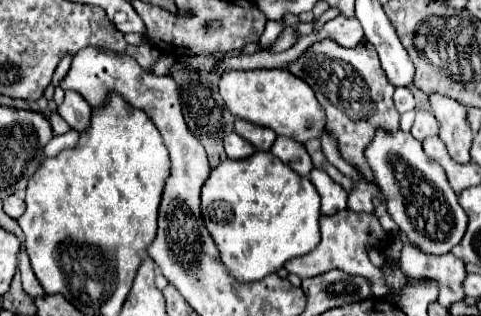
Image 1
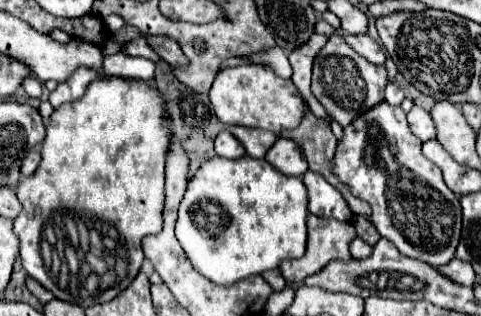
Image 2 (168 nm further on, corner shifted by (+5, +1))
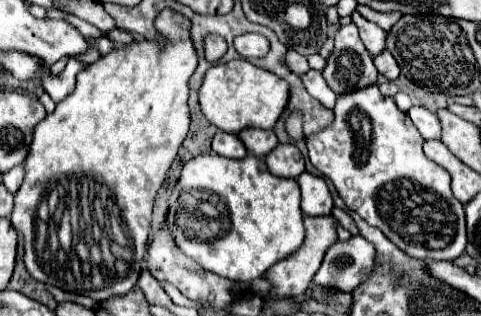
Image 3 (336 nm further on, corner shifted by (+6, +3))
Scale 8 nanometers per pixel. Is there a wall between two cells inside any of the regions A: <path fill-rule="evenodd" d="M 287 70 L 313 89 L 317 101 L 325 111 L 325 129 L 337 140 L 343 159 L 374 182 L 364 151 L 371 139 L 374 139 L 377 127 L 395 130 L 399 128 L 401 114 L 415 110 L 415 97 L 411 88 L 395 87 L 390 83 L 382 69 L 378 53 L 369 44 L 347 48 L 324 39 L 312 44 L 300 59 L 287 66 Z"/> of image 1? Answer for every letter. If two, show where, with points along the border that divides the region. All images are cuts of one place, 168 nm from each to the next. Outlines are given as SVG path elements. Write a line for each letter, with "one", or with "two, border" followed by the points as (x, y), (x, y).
A: two, border (395, 87), (392, 101), (400, 114)

